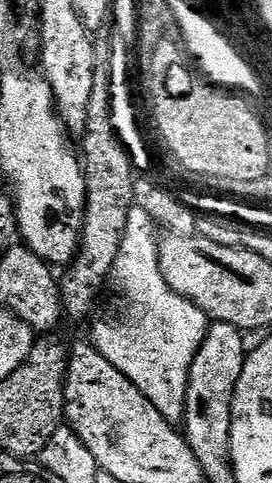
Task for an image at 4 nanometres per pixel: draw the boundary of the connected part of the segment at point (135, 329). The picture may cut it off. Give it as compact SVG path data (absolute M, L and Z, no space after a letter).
M133 206L114 265L114 278L126 298L128 310L120 320L98 323L90 336L92 345L113 367L130 380L171 422L185 417L187 382L199 348L206 339L210 319L194 302L173 292L159 266L157 225L148 212Z

